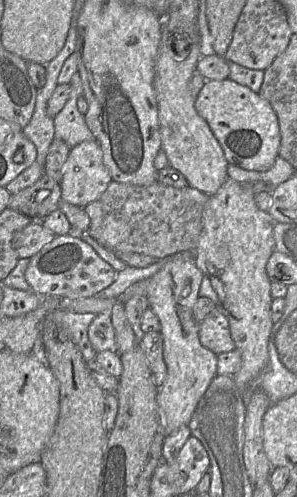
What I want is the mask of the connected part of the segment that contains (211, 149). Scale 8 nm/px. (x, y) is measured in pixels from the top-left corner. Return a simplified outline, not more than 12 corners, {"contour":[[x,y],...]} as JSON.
{"contour":[[161,19],[154,88],[162,150],[208,196],[228,161],[195,108],[197,63],[171,50]]}

